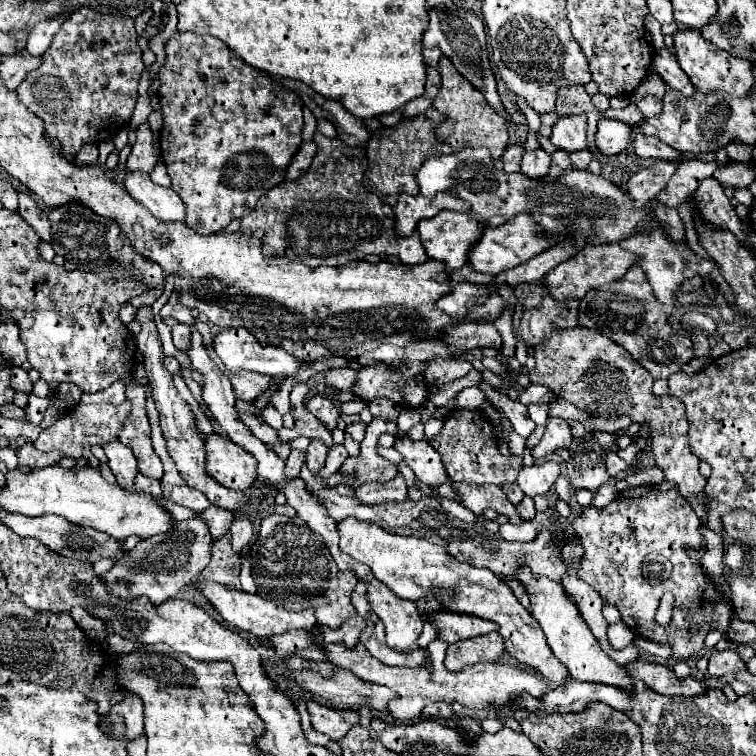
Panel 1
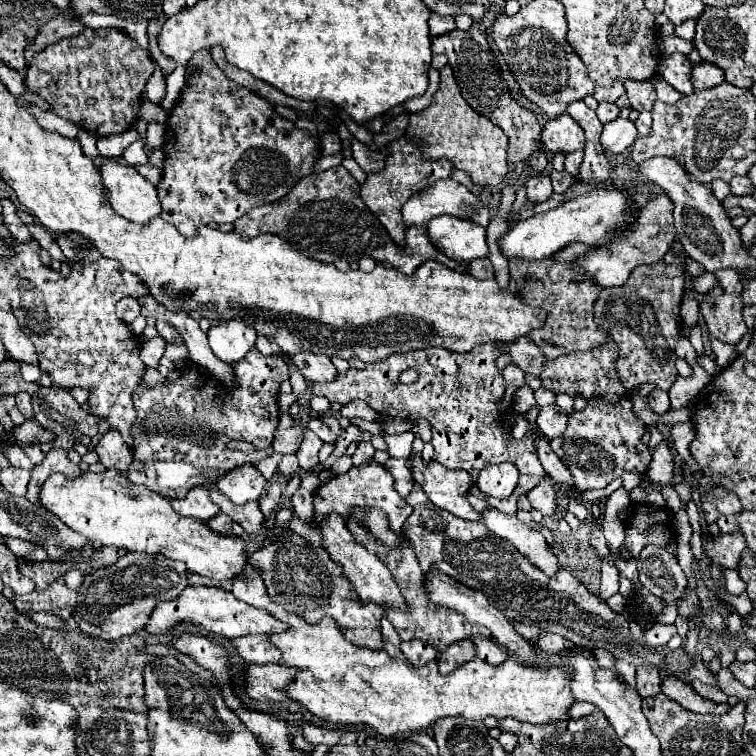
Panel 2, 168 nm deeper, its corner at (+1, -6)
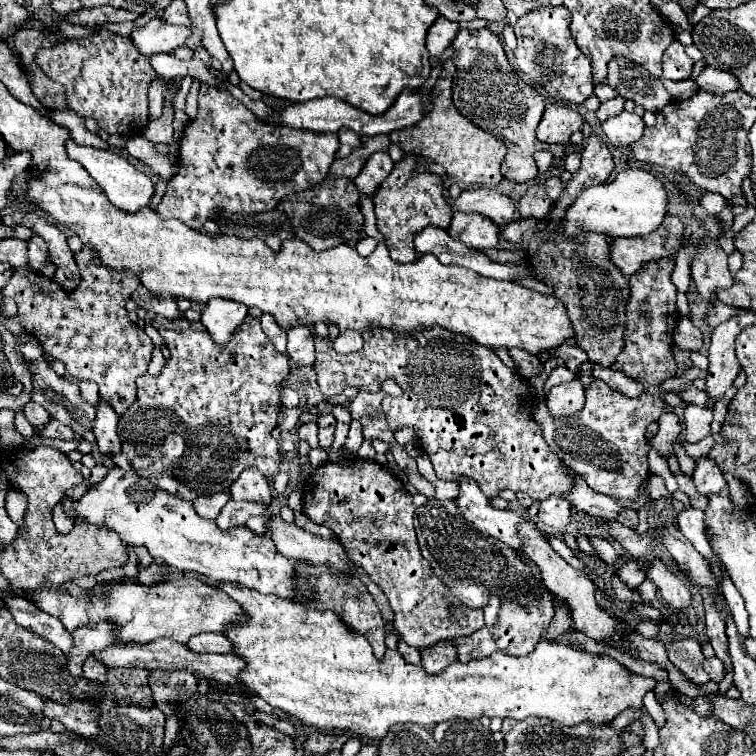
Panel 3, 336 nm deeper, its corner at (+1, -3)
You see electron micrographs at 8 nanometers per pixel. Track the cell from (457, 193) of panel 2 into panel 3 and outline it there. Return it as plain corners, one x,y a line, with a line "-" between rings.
473,188
473,190
463,190
459,198
449,198
449,206
461,212
477,212
477,214
487,214
497,226
509,222
515,218
515,206
513,202
497,192
495,188

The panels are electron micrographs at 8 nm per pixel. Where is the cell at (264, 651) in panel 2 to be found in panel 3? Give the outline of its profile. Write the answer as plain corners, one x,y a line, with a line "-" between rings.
223,632
211,634
197,634
187,644
195,652
215,652
215,654
229,654
233,652
233,640
229,640

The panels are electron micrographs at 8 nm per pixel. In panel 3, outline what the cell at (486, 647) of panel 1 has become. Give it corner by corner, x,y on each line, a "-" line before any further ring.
441,640
431,648
421,650
421,658
423,658
423,668
429,674
439,674
443,672
451,662
455,662
457,658
457,648
453,646
451,640

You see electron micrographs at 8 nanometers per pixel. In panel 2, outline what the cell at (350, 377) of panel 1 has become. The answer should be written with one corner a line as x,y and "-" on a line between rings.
301,351
301,353
295,353
291,359
307,381
323,383
323,381
333,381
333,377
337,375
337,369
333,367
333,363
327,355

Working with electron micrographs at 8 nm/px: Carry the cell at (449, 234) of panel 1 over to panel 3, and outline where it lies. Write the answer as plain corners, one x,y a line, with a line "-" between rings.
453,212
447,234
473,250
489,250
499,244
499,226
483,214

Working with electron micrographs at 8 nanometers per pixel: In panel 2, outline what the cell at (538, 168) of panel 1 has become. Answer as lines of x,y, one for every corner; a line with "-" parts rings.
533,175
527,181
527,199
529,203
543,203
553,195
551,179
547,175

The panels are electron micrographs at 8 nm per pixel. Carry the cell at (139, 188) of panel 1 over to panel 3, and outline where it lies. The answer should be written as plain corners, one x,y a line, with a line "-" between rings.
73,140
67,142
67,152
73,160
81,162
81,166
91,174
91,178
109,196
109,202
113,202
113,206
119,206
119,210
135,214
137,210
149,206
149,202
155,194
155,186
153,186
151,178
147,174
135,170
135,166
129,160
121,158
119,154
115,154
111,150
97,150
97,148
91,148
91,146
79,146

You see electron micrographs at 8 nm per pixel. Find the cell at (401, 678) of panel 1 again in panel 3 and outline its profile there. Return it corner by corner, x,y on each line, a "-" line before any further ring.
221,582
218,588
225,590
249,614
249,622
225,630
225,634
235,642
235,652
247,662
247,668
239,674
239,680
247,688
257,692
273,708
281,708
283,712
323,732
339,730
365,736
369,740
381,740
393,724
413,722
425,728
433,728
435,724
451,718
471,720
481,716
499,716
515,720
527,720
535,716
549,718
567,726
585,720
591,720
595,724
607,724
611,718
615,718
627,708
639,710
643,706
645,692
653,690
655,686
653,678
629,674
625,666
621,666
611,656
593,656
589,652
575,650
567,644
557,644
549,640
541,640
533,652
519,658
497,652
489,658
479,658
467,664
455,660
439,676
433,676
427,674
421,664
409,664
399,654
399,650
387,648
385,658
377,660
369,642
365,642
361,634
353,634
353,630
349,630
349,626
345,626
345,622
331,610
321,612
313,608
303,608
285,598
277,598
275,594
259,594
257,590
249,590
232,582

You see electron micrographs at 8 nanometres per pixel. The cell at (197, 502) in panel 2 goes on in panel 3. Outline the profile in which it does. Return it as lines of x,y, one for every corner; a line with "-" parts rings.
223,492
223,494
211,494
209,498
197,498
195,500
195,512
201,516
201,518
211,518
215,520
217,514
221,512
221,508
229,502
229,492

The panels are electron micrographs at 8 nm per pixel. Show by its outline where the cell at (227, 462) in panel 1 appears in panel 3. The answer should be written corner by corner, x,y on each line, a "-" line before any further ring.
249,468
237,478
237,482
233,482
231,498
247,502
271,502
271,488
267,478
257,468

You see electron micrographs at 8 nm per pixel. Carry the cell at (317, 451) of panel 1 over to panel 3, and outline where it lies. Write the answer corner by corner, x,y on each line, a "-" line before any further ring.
315,422
301,424
301,428
299,428
299,438
305,440
311,448
317,448
317,446
319,446
319,440
317,440
317,424
315,424

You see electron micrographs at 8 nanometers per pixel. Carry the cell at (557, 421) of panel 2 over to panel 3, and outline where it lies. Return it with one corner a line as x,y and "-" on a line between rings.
575,378
567,384
559,384
551,388
551,392
545,398
549,414
553,418
567,418
569,414
577,414
585,406
585,394
581,382

